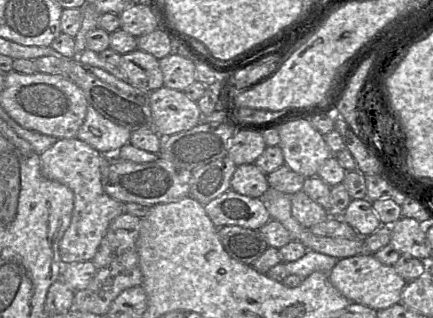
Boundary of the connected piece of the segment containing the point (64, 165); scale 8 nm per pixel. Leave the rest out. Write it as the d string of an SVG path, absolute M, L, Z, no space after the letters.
M76 137L59 139L40 154L43 175L66 185L74 195L71 221L59 243L62 265L91 260L112 220L124 213L123 203L110 197L102 187L103 159L103 154Z

